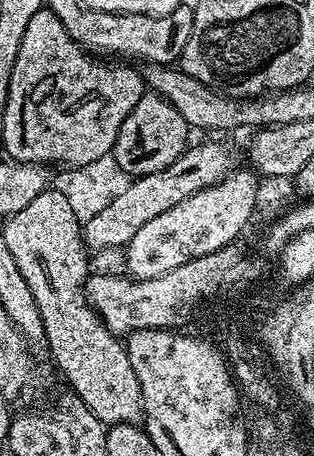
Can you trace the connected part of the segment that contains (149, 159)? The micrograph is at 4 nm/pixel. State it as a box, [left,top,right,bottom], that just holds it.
[113,91,192,178]

